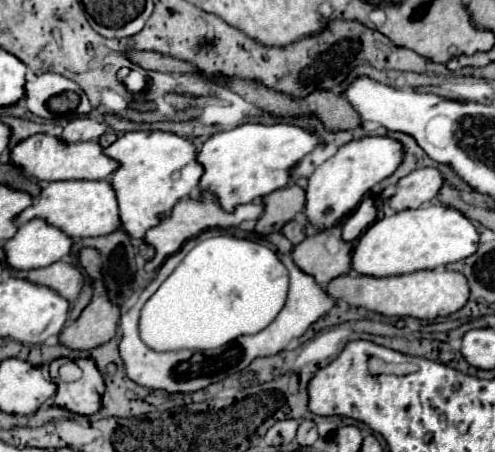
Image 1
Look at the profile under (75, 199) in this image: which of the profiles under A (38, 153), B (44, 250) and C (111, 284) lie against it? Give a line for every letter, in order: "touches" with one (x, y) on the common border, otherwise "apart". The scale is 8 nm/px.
A: touches (75, 179)
B: touches (49, 225)
C: touches (97, 235)

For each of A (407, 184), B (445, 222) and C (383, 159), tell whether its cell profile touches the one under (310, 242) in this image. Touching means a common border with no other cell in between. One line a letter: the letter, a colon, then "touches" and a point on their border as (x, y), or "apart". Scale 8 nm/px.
A: apart
B: touches (351, 258)
C: touches (326, 229)

